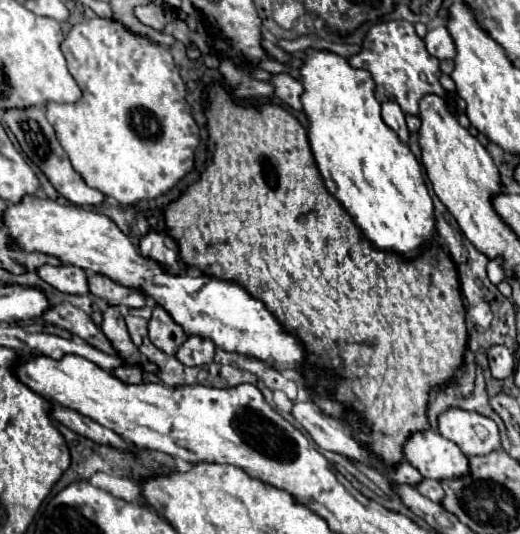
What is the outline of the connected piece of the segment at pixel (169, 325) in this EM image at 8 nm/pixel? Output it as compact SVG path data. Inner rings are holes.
M156 307L152 311L152 319L148 325L150 325L150 341L168 355L174 355L176 349L186 341L184 329L162 307Z

